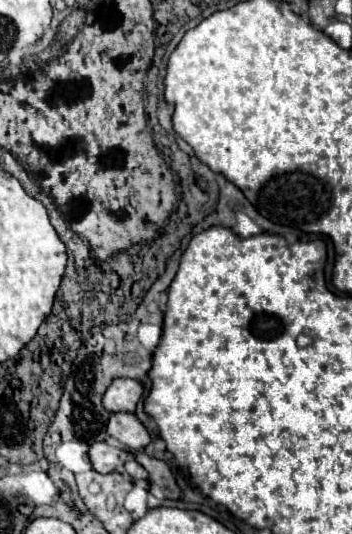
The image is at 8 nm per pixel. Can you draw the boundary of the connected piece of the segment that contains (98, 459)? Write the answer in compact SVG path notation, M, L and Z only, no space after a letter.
M105 441L101 443L93 443L89 447L89 459L95 471L99 473L111 473L111 471L119 471L123 469L123 463L127 461L129 453L121 447L109 445Z

